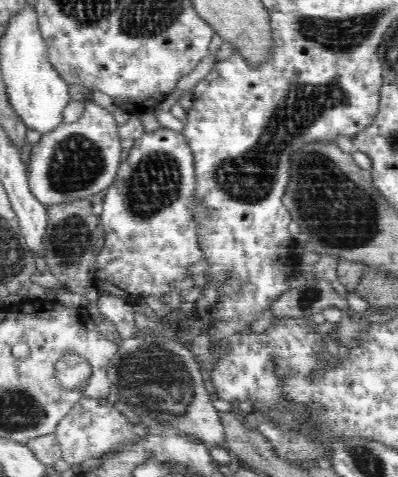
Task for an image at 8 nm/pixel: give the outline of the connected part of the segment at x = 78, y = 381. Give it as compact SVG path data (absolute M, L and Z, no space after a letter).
M65 352L55 364L54 367L55 375L54 377L59 380L59 384L69 391L75 391L82 393L84 397L87 397L86 390L89 388L91 379L91 365L87 362L87 358L79 356L75 352Z

